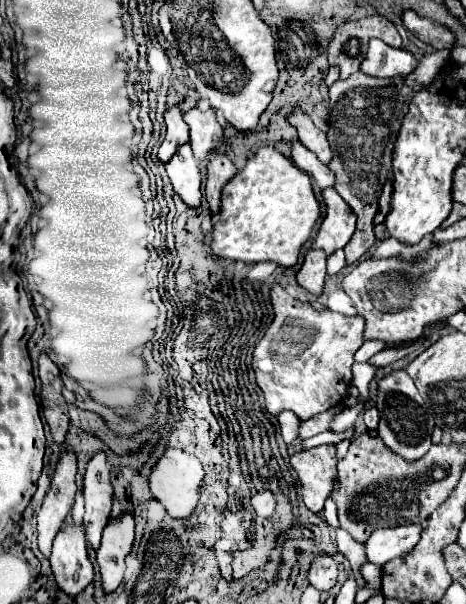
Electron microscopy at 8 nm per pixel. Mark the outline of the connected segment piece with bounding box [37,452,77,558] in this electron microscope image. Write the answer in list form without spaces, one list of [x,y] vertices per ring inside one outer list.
[[[65,452],[59,458],[57,470],[51,480],[51,488],[43,500],[43,506],[37,514],[37,534],[39,534],[39,550],[45,558],[51,556],[51,544],[59,528],[65,524],[65,518],[75,504],[75,474],[77,460],[73,452]]]

